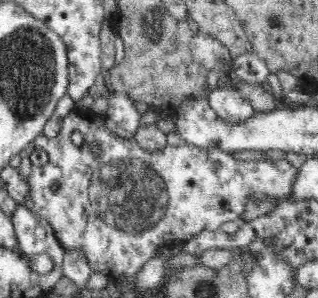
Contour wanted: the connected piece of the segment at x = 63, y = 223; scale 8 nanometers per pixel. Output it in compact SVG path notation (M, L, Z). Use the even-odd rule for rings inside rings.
M72 109L68 115L64 116L62 119L62 125L60 126L60 131L58 131L56 137L47 137L44 133L40 133L34 141L30 141L30 144L26 146L22 152L19 153L22 157L22 162L20 163L19 169L23 172L23 175L28 178L31 182L31 187L33 190L31 201L28 203L28 208L34 210L40 217L43 217L50 225L54 237L62 244L62 247L68 251L80 252L92 272L107 273L110 278L123 278L123 277L136 277L142 269L144 262L149 261L156 255L156 252L161 248L171 246L173 243L185 242L187 239L198 235L204 230L218 229L222 223L226 221L238 220L239 215L244 210L244 203L248 197L264 197L264 195L277 196L282 199L284 196L290 196L293 193L294 187L296 186L296 179L298 179L299 169L294 167L292 163L288 161L243 161L238 160L233 155L222 152L218 149L212 150L200 150L195 146L188 143L182 142L180 146L173 147L167 144L165 149L160 152L147 152L143 148L140 148L140 144L136 143L134 140L121 139L111 133L105 126L105 119L90 110L80 110ZM78 131L82 134L84 138L84 143L82 145L74 145L72 143L72 133ZM99 142L101 149L101 156L97 157L95 155L95 150L91 147L92 143ZM34 148L42 148L48 154L49 161L46 165L37 167L31 164L30 155L34 151Z

